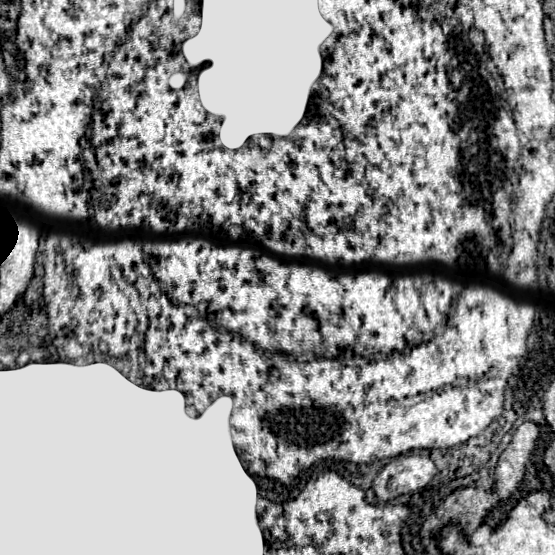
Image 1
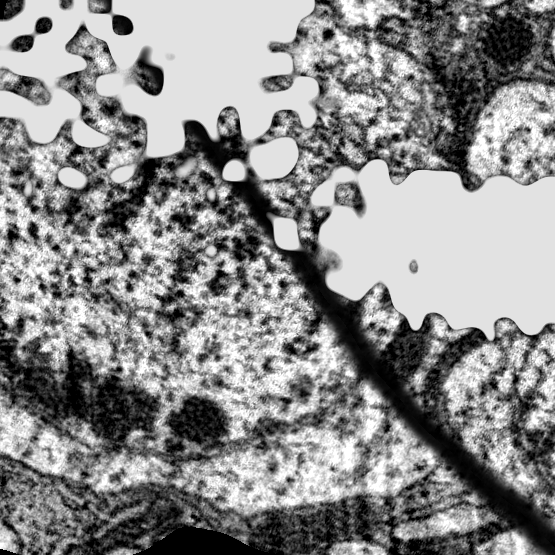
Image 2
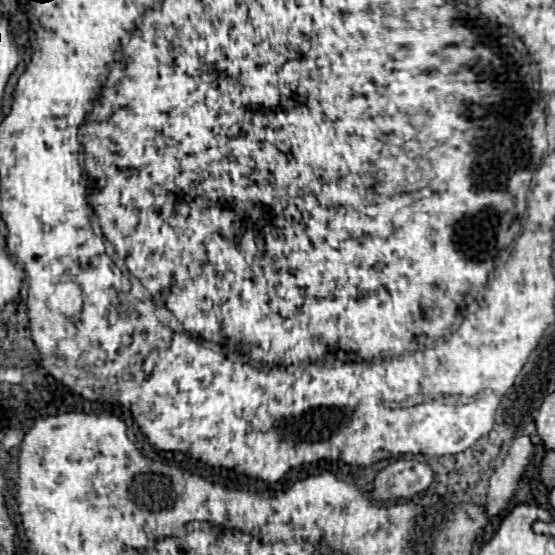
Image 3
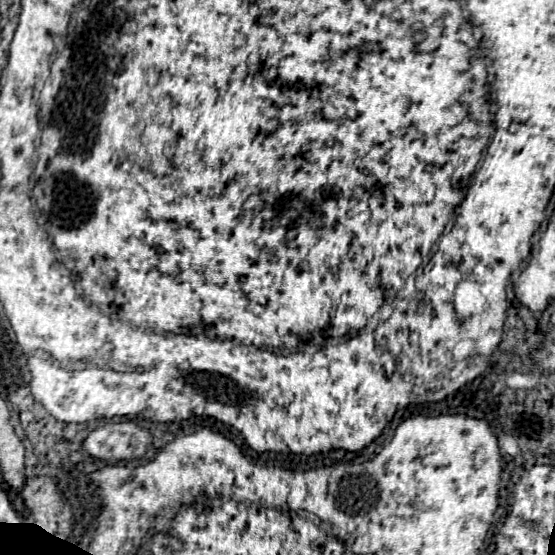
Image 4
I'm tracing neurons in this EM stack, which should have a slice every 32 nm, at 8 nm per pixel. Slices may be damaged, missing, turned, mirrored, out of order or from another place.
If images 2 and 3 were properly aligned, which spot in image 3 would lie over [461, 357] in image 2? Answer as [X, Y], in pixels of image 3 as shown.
[299, 484]

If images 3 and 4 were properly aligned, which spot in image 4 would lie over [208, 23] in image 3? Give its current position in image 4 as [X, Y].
[380, 2]

